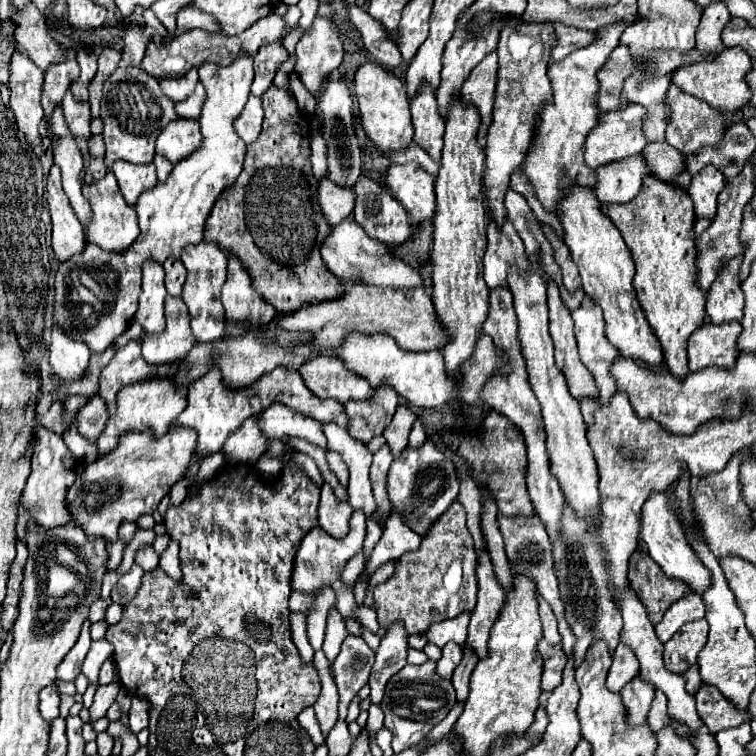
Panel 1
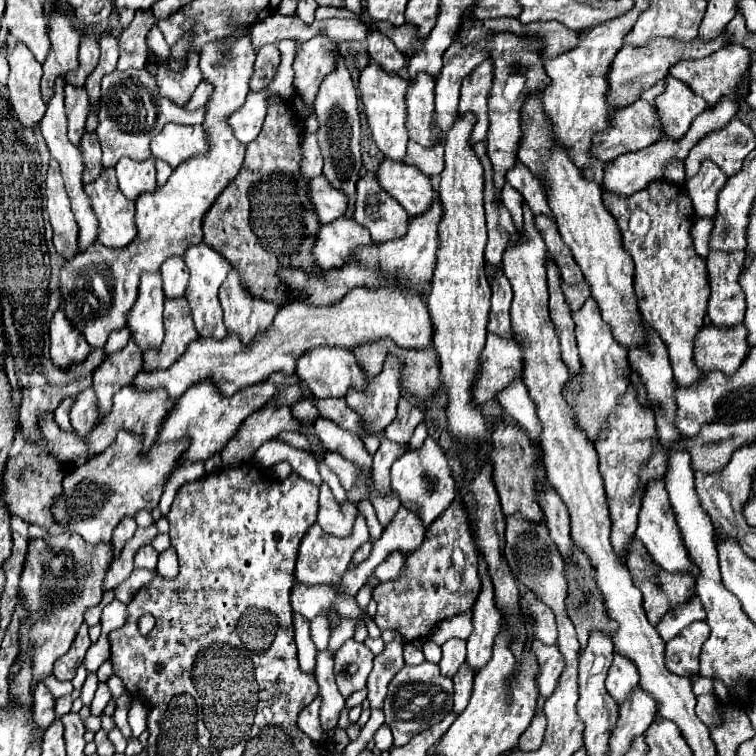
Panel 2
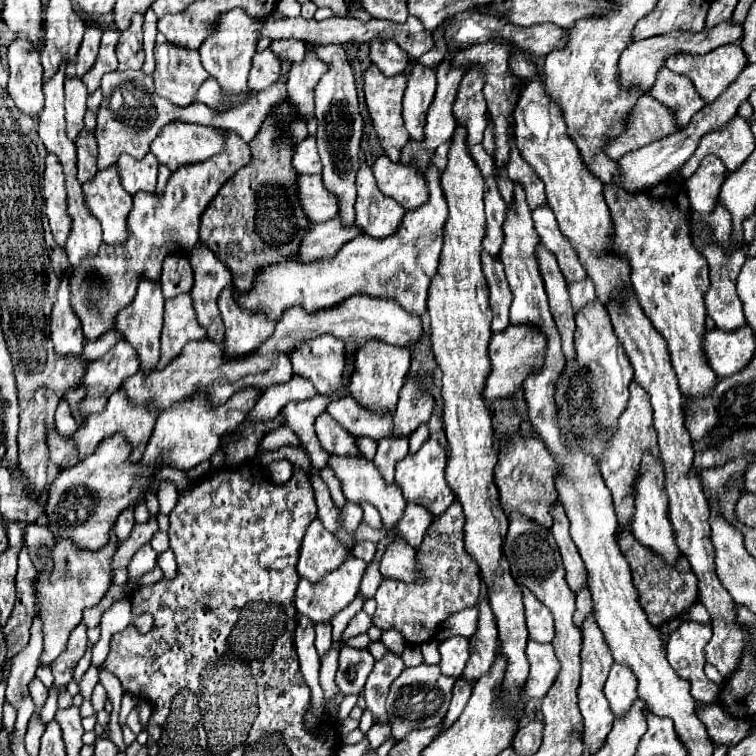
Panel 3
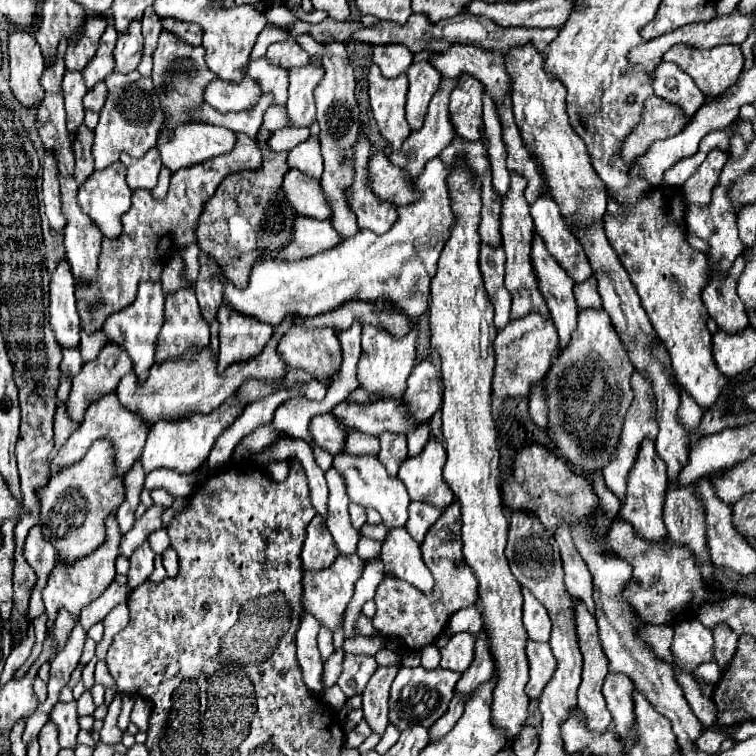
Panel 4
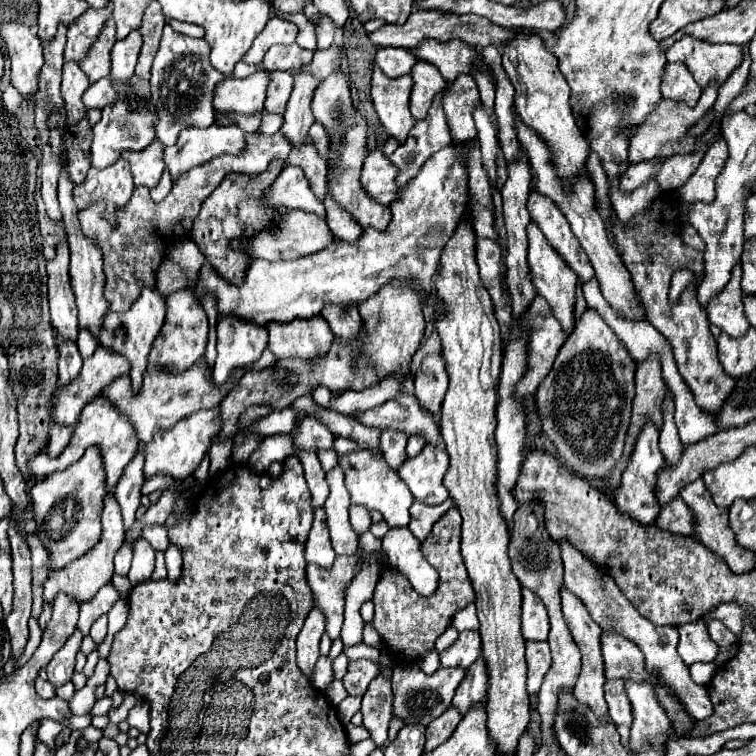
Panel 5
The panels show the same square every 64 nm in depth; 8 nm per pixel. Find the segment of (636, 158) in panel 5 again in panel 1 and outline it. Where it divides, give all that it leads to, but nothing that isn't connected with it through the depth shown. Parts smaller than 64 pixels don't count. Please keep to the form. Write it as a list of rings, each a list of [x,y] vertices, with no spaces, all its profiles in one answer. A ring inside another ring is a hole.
[[[628,104],[622,110],[602,114],[600,124],[590,132],[590,136],[586,140],[586,154],[584,154],[586,164],[590,168],[598,168],[602,164],[610,164],[610,162],[616,162],[620,158],[640,154],[648,146],[648,138],[642,130],[644,116],[646,116],[646,108],[638,106],[638,104]]]

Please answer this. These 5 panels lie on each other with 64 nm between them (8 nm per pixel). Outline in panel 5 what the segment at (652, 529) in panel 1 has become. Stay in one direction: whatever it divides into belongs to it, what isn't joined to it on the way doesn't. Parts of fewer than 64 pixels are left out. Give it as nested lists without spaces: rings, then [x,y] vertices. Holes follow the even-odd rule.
[[[646,422],[646,426],[642,426],[642,430],[638,434],[638,442],[634,444],[634,450],[630,454],[630,462],[628,462],[626,470],[622,472],[618,490],[614,490],[614,502],[616,502],[618,510],[628,512],[634,520],[644,522],[644,524],[654,524],[654,520],[658,518],[658,512],[660,512],[658,500],[654,496],[656,472],[664,466],[664,458],[658,448],[658,434],[660,434],[660,430],[654,426],[654,422]]]

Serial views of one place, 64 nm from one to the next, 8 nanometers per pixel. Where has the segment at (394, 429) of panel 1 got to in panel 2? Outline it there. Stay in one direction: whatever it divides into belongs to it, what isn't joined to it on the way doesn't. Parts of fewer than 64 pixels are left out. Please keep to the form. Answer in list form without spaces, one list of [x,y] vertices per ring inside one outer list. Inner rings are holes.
[[[406,394],[400,396],[400,402],[398,402],[398,416],[392,420],[392,424],[384,430],[386,438],[394,440],[394,442],[400,442],[400,444],[406,444],[414,432],[414,428],[426,420],[426,410],[424,406],[414,406],[412,398],[408,398]]]

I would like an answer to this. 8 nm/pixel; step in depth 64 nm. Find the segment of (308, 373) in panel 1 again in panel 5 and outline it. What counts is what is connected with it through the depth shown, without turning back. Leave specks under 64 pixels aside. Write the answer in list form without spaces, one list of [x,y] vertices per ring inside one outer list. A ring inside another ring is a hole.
[[[322,314],[314,318],[296,318],[294,322],[268,322],[268,348],[276,358],[316,358],[324,356],[332,344],[332,330]]]

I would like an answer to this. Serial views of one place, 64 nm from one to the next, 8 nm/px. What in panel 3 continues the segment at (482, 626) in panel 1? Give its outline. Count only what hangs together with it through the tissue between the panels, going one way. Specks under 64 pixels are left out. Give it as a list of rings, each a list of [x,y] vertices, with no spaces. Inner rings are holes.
[[[484,598],[480,604],[478,632],[470,638],[470,660],[462,674],[466,682],[474,684],[478,678],[482,678],[482,674],[488,674],[496,658],[496,636],[498,636],[498,630],[494,626],[494,616]]]

